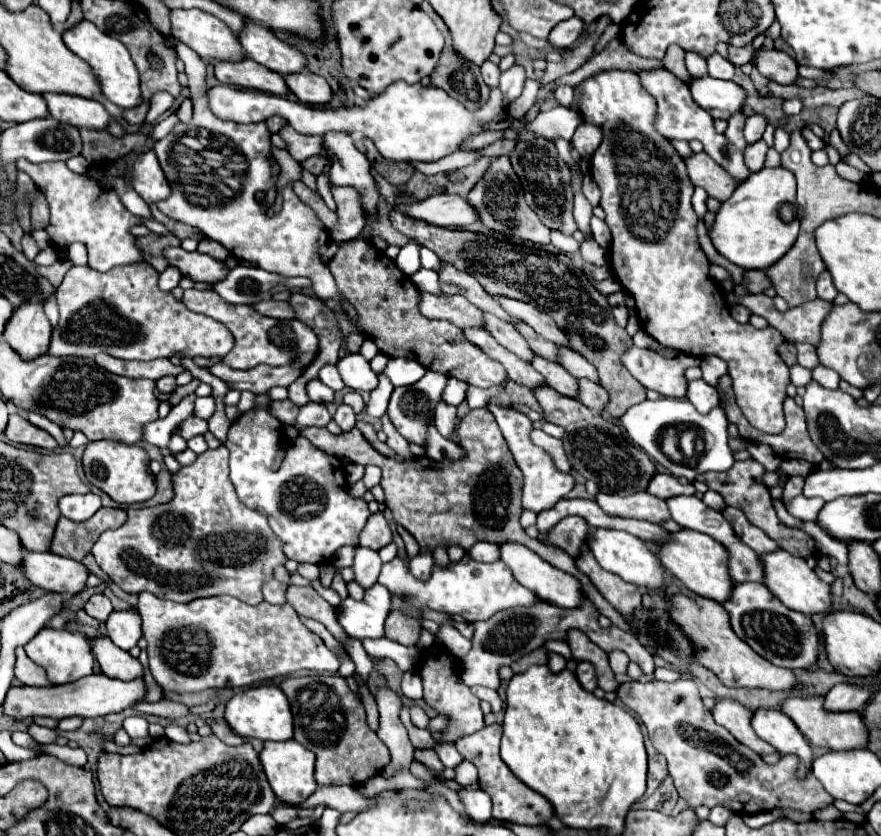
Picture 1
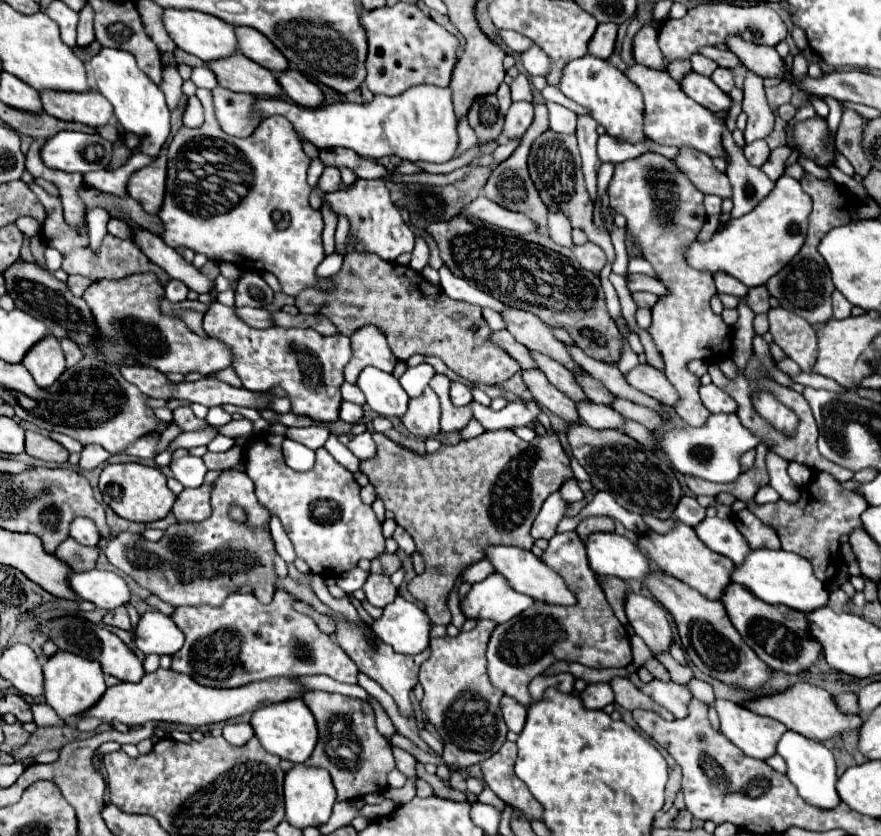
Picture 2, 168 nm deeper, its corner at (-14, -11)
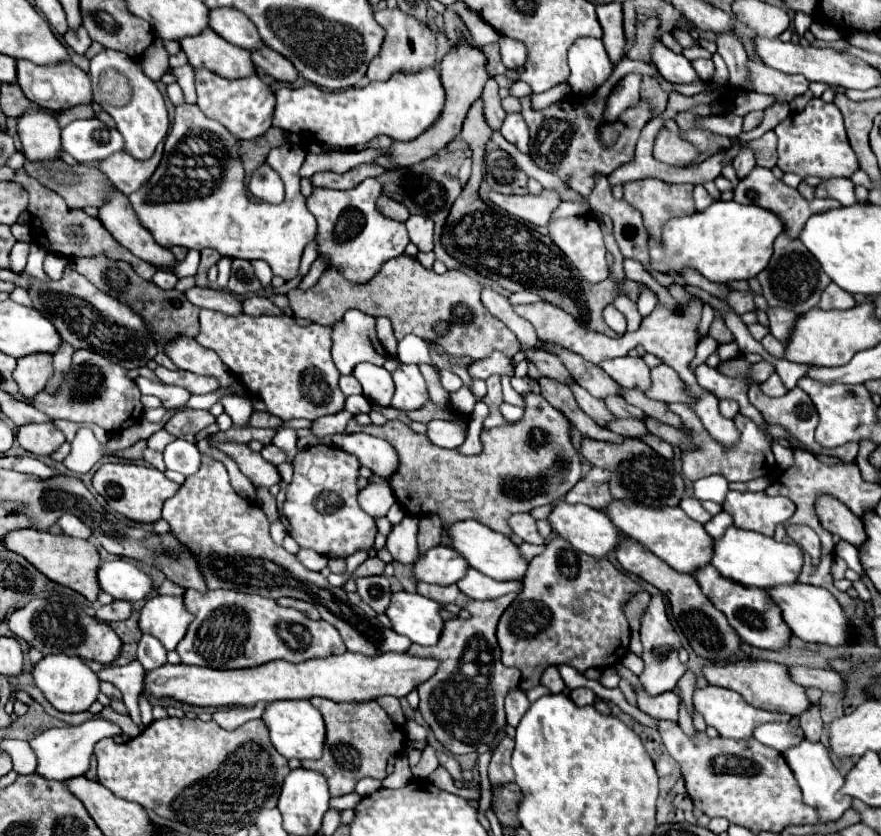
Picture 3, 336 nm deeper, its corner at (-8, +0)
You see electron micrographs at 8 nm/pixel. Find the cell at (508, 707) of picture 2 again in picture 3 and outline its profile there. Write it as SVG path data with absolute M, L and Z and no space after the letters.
M515 687L510 689L508 697L506 697L506 722L510 727L518 727L524 713L528 711L530 707L530 701L526 697L524 691L520 691L520 688Z

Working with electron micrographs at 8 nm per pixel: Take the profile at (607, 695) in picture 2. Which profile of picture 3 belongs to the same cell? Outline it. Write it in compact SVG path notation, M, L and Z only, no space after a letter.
M572 689L568 695L570 695L570 699L572 699L578 707L592 705L592 703L596 701L596 695L594 695L590 689Z

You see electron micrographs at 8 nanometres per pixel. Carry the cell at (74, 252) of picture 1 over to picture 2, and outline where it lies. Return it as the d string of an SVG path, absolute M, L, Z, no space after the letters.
M94 206L94 208L88 210L86 220L88 220L90 248L98 250L100 244L102 244L102 240L104 240L104 236L106 236L106 224L108 224L110 216L108 216L108 212L104 208Z

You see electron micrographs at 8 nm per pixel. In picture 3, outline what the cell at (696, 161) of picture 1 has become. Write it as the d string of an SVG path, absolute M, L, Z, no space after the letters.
M666 119L656 137L652 155L654 155L654 159L658 159L666 165L688 165L690 161L696 159L698 153L696 153L696 149L692 149L692 145L688 145L686 141L680 141L676 121Z

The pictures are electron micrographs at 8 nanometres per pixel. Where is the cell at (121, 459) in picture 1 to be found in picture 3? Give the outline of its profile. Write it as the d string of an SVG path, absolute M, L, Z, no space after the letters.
M106 463L102 465L94 479L94 489L106 499L106 503L126 519L134 523L156 523L162 513L162 505L166 499L174 497L180 489L178 483L166 479L166 475L154 467L134 465L134 463Z

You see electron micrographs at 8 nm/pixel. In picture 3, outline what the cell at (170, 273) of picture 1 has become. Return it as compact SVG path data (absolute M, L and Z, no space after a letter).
M158 269L158 271L154 273L154 277L152 277L152 283L158 285L160 289L174 289L176 281L178 281L176 275L174 275L172 271L164 271L164 269Z

